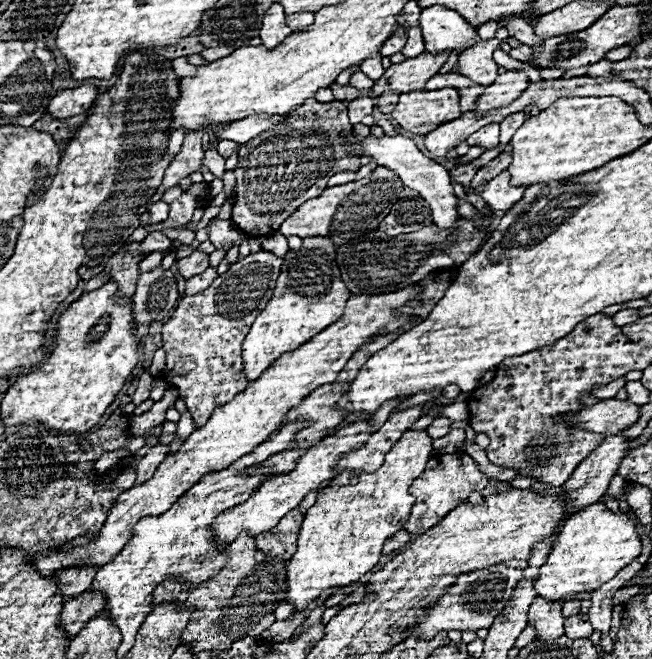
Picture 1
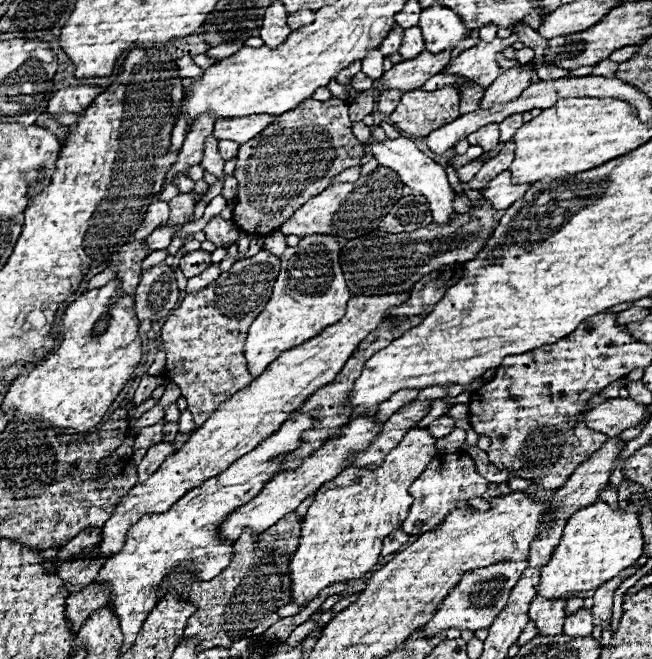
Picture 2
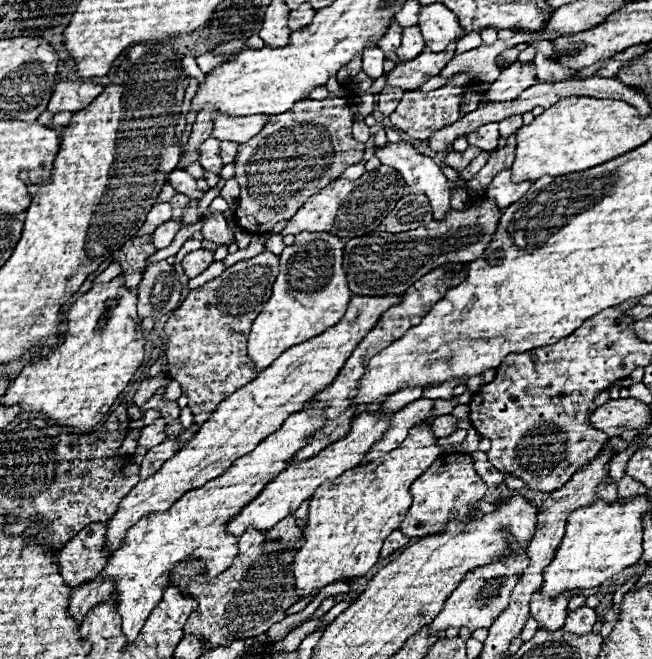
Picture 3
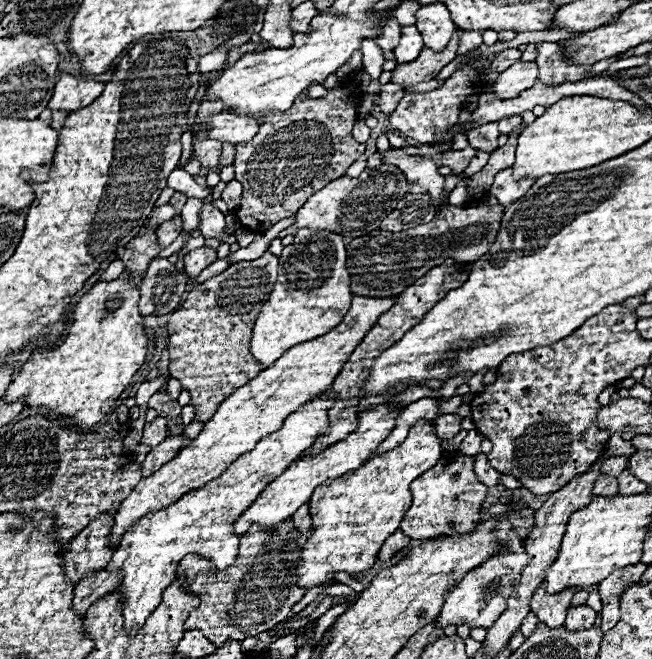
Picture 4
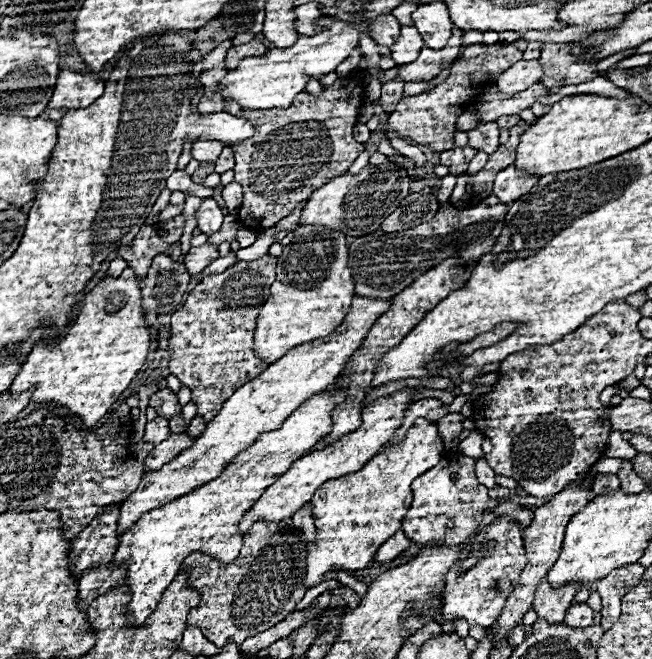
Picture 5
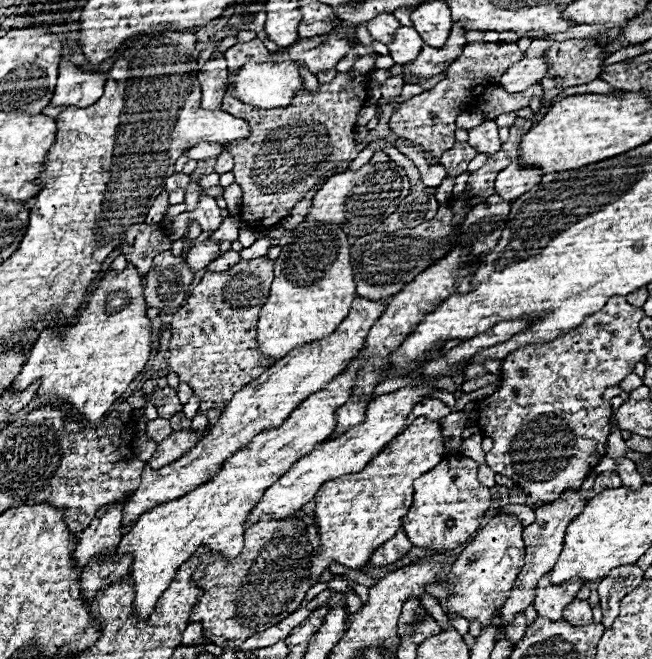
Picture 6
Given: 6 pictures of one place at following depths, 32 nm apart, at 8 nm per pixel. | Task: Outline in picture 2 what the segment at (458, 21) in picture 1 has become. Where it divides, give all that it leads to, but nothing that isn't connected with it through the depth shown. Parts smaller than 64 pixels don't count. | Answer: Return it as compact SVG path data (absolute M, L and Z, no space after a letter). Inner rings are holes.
M442 4L422 8L418 26L422 28L426 50L434 54L444 52L450 46L456 46L470 34L470 30L462 24L462 20Z

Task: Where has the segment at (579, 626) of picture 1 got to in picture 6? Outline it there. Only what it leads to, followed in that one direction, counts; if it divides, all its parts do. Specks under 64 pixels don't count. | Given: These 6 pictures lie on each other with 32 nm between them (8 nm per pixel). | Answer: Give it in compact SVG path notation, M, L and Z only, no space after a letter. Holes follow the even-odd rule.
M574 598L566 608L564 608L564 618L572 624L586 624L592 618L592 608L588 600L578 600Z

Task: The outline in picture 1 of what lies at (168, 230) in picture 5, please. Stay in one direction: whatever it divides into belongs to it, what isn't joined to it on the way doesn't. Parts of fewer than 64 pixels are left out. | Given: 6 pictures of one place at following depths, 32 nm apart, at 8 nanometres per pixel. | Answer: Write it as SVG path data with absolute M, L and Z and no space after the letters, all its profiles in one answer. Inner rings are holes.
M156 230L156 232L150 232L150 234L140 242L140 250L142 250L144 254L150 254L150 252L166 250L170 244L172 244L172 240L166 236L166 232L164 232L164 230Z

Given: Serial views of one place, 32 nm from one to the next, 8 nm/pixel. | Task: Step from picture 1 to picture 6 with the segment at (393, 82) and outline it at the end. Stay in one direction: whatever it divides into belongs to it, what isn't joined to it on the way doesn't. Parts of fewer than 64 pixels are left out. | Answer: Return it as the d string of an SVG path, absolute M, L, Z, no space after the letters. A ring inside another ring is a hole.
M454 24L450 32L450 40L446 40L442 48L422 46L418 60L404 66L404 76L420 76L420 78L436 76L444 72L462 54L464 46L466 46L466 28L462 28L460 24Z

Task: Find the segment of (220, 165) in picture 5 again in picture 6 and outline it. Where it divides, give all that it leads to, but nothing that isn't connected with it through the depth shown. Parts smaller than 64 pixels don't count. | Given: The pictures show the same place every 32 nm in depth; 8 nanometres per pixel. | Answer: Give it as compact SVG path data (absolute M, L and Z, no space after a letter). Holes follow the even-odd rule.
M222 152L218 158L216 158L216 172L218 174L226 174L232 170L232 156L228 152Z

